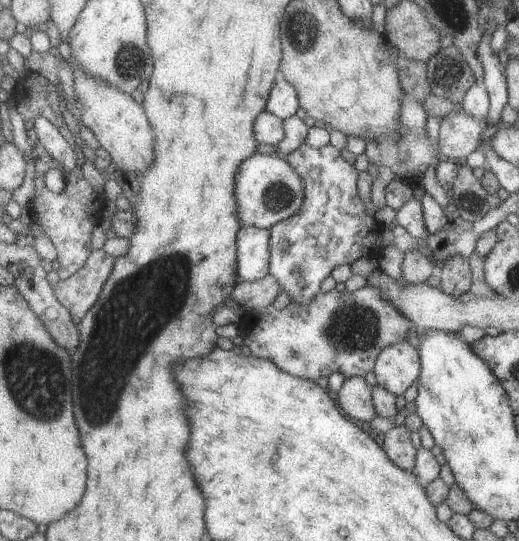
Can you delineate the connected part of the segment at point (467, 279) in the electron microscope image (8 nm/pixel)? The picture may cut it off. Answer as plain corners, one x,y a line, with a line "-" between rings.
449,254
449,258
438,271
441,280
440,292
458,298
460,294
470,294
471,270
467,259
459,254

